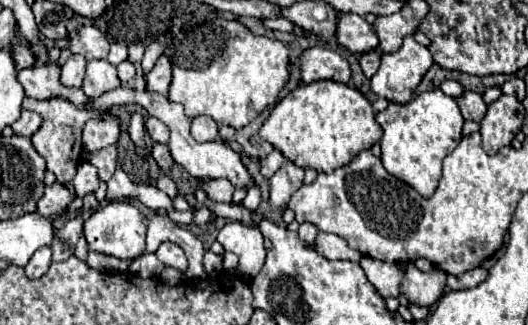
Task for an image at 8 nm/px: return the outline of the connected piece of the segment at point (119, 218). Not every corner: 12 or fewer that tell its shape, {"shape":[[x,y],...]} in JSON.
{"shape":[[109,202],[83,226],[89,250],[145,252],[147,224],[129,202]]}

